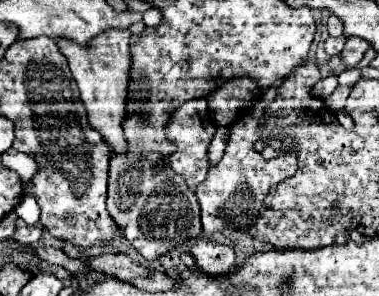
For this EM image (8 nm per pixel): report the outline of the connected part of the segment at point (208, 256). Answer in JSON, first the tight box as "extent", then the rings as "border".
{"extent":[190,241,234,273],"border":[[[196,241],[190,249],[198,267],[204,273],[216,271],[230,271],[234,267],[234,251],[228,245],[220,245],[214,241]]]}

